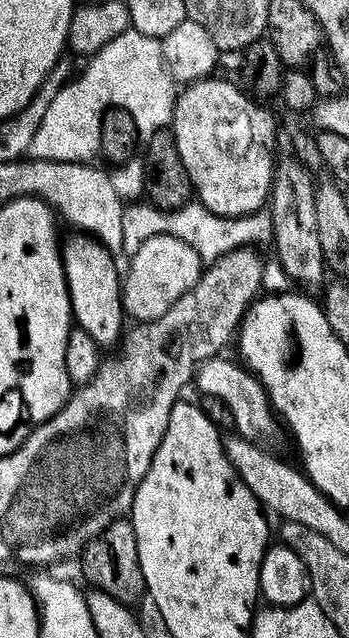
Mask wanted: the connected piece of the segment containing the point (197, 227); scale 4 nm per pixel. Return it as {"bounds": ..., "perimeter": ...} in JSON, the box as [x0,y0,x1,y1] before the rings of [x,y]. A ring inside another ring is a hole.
{"bounds":[122,201,274,264],"perimeter":[[[134,201],[124,210],[124,241],[122,251],[127,256],[136,253],[148,237],[157,235],[171,235],[196,249],[203,264],[215,263],[220,257],[224,257],[229,251],[234,251],[237,247],[253,248],[254,243],[271,242],[274,230],[269,214],[255,213],[252,215],[239,215],[237,219],[229,219],[223,215],[212,213],[204,204],[191,201],[184,207],[178,207],[174,211],[162,211],[149,201]],[[131,205],[131,207],[130,207]]]}

